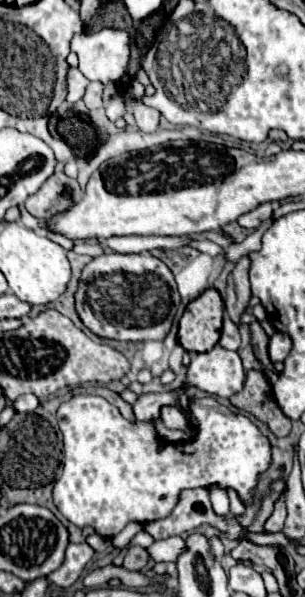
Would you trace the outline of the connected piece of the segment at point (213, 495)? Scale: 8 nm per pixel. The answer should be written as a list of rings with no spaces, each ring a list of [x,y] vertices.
[[[212,490],[210,492],[210,500],[212,500],[212,508],[216,514],[228,514],[230,508],[228,508],[228,494],[224,490]]]

